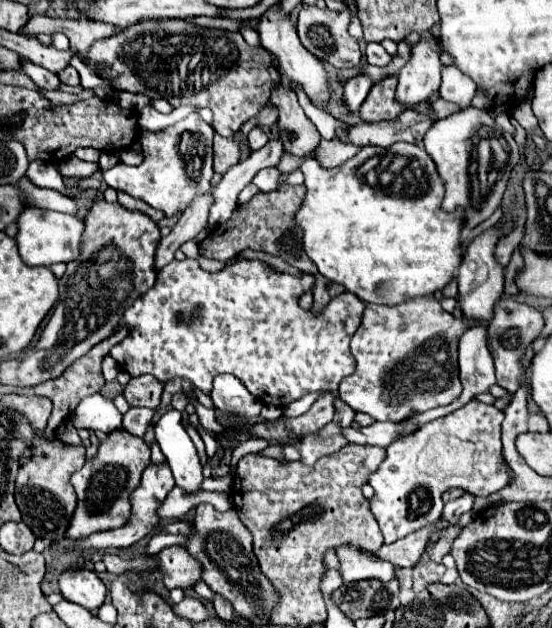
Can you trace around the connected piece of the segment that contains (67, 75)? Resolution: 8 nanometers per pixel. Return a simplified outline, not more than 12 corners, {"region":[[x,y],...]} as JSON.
{"region":[[75,68],[59,72],[59,80],[69,86],[79,86],[81,78]]}

